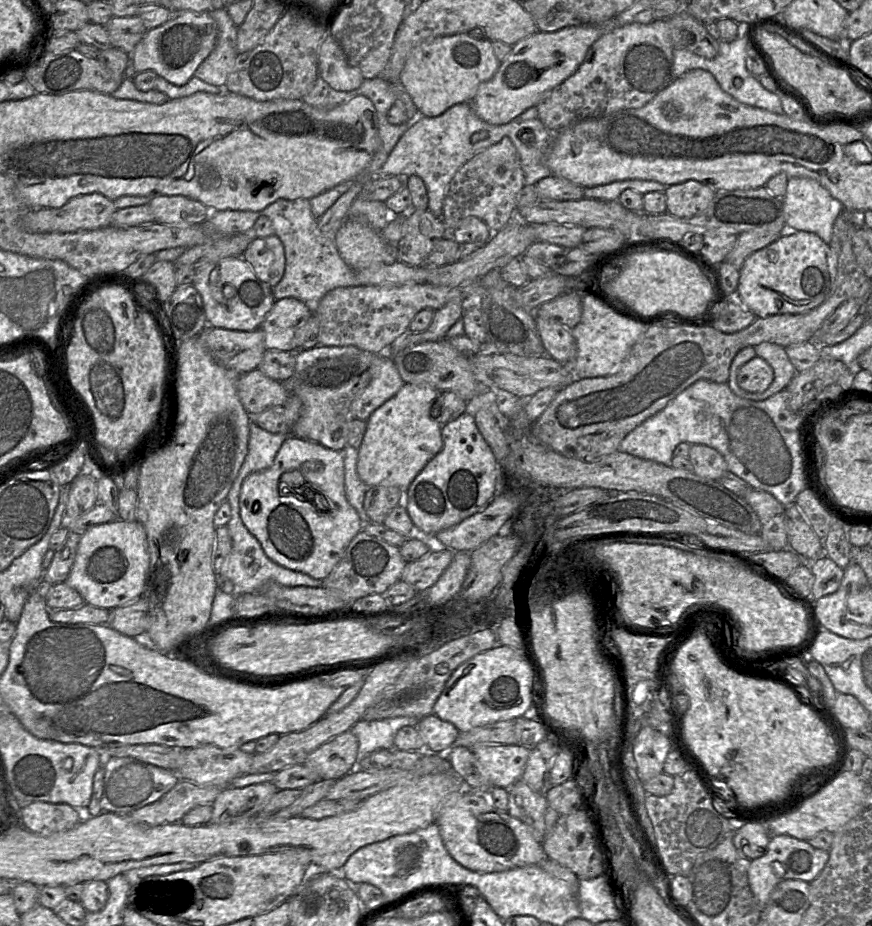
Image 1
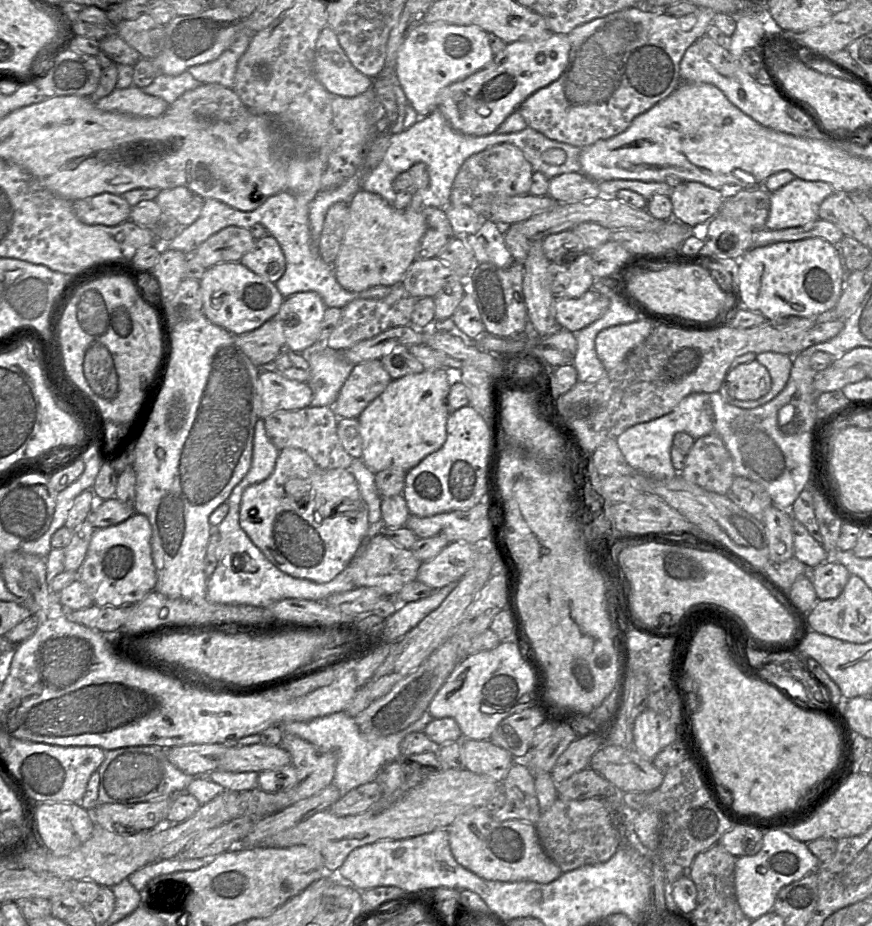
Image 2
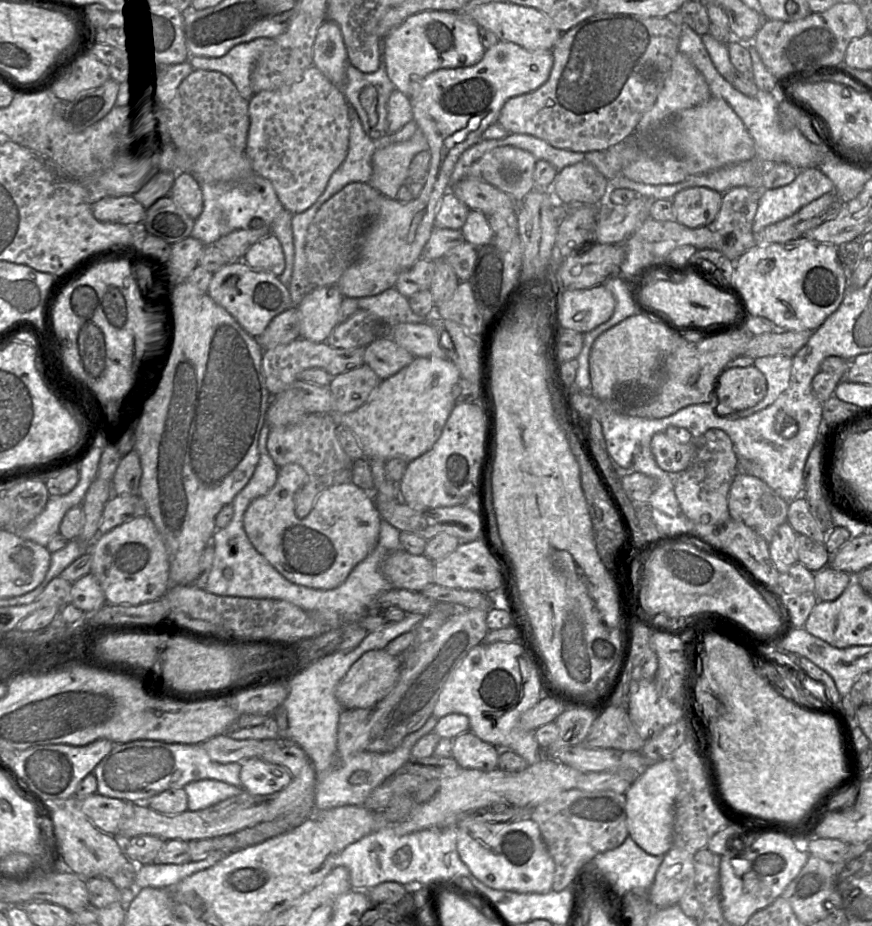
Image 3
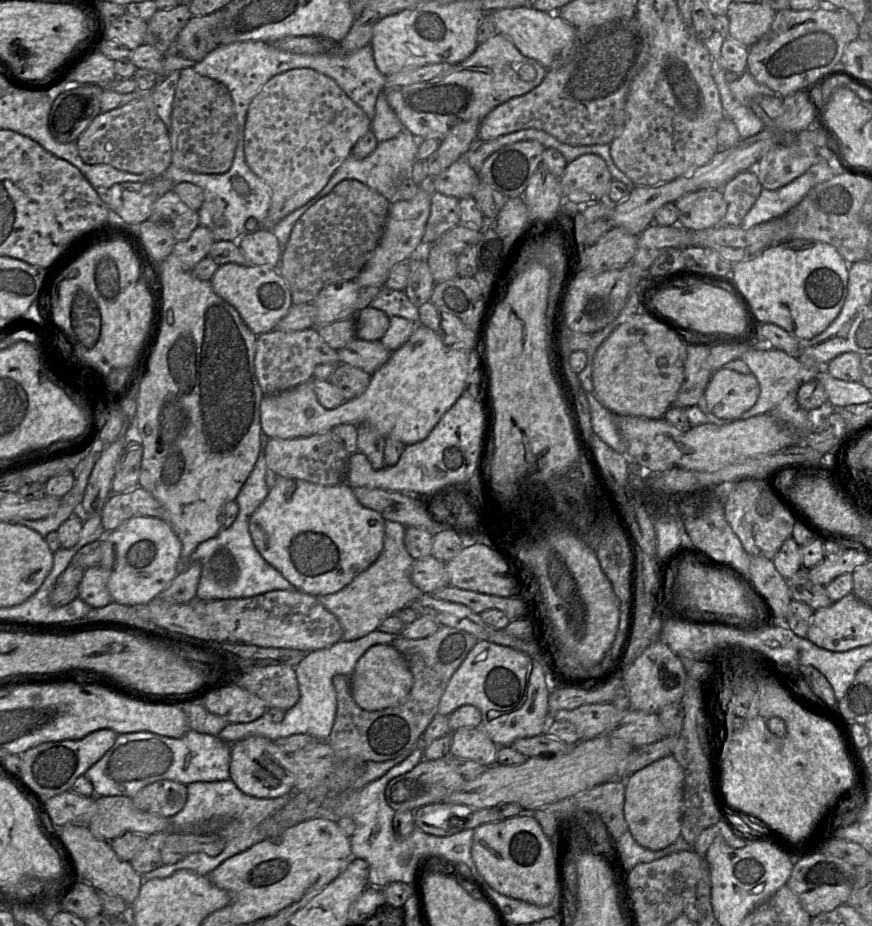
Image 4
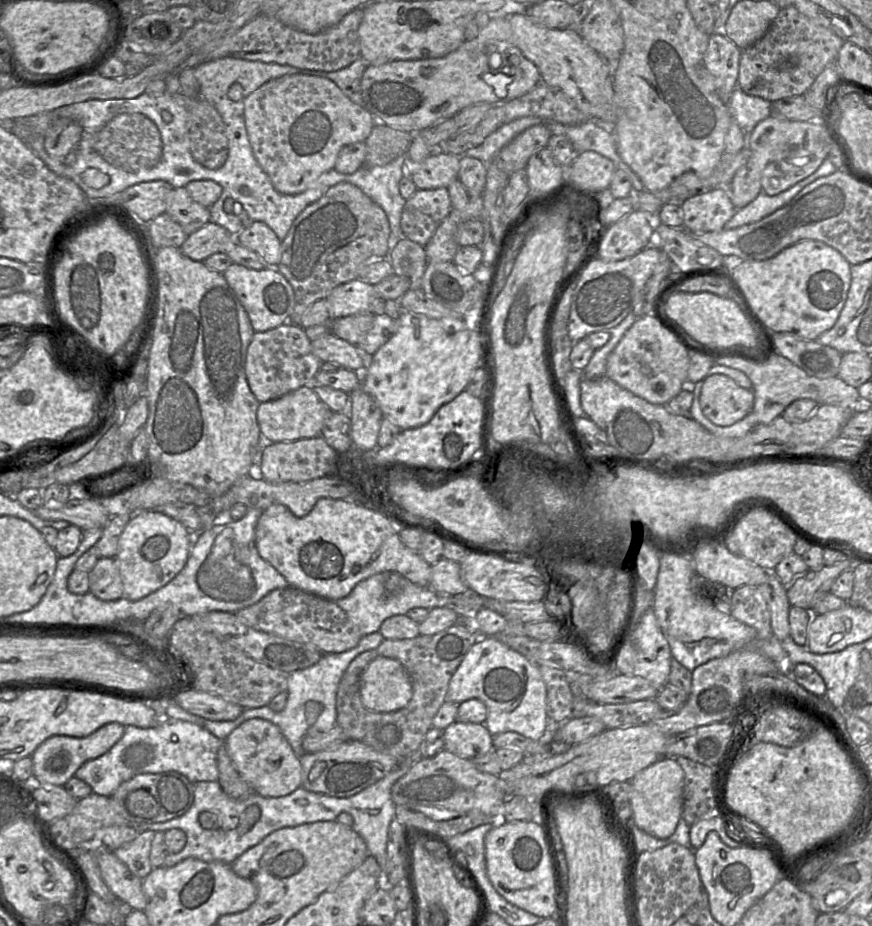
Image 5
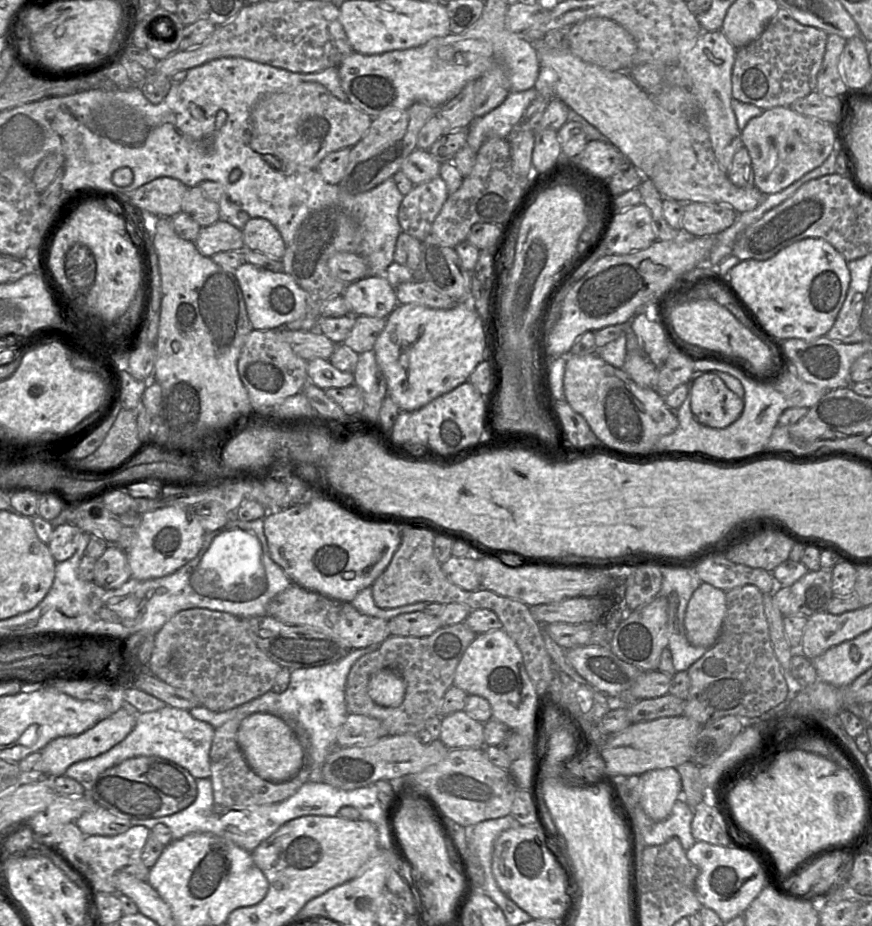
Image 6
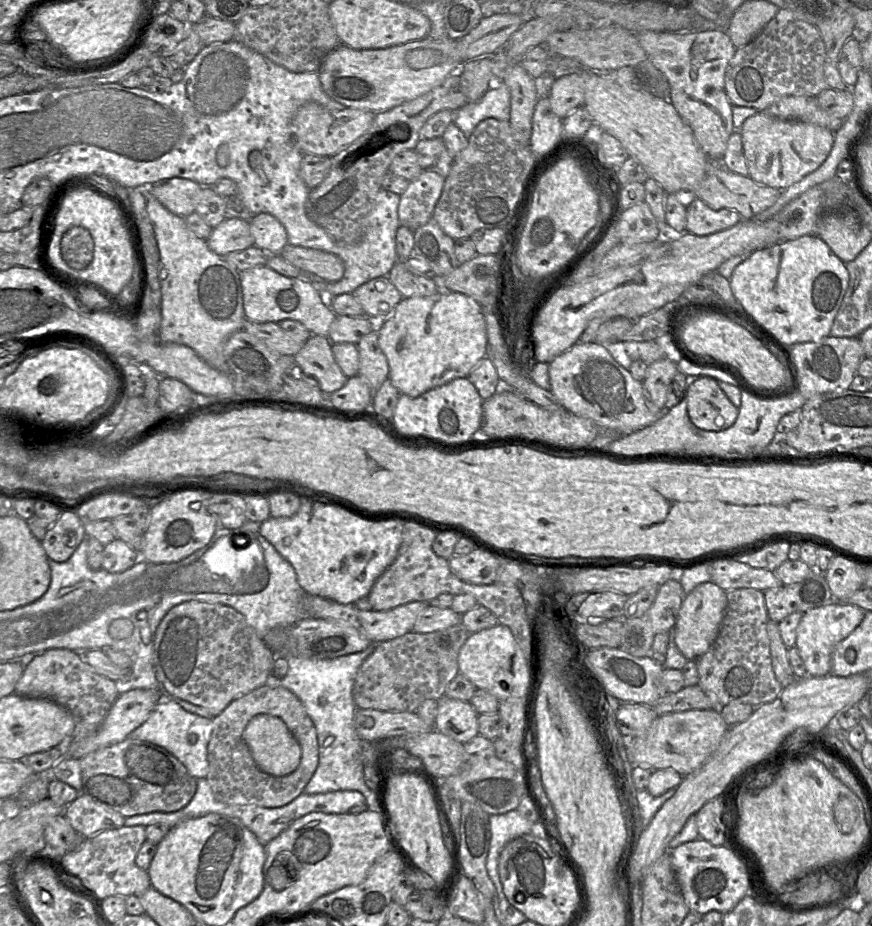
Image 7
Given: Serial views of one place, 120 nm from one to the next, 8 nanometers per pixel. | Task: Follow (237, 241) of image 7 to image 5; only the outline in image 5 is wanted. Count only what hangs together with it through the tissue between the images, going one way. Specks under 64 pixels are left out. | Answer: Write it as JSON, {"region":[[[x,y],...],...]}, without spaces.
{"region":[[[208,222],[189,235],[179,249],[188,258],[203,262],[214,253],[226,253],[235,241],[227,229]]]}

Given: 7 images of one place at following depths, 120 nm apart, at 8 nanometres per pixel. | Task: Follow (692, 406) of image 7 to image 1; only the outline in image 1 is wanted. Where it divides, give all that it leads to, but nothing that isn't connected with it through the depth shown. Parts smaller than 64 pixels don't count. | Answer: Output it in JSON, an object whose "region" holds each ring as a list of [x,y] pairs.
{"region":[[[759,356],[741,366],[737,373],[738,386],[750,393],[763,393],[774,380],[772,367]]]}

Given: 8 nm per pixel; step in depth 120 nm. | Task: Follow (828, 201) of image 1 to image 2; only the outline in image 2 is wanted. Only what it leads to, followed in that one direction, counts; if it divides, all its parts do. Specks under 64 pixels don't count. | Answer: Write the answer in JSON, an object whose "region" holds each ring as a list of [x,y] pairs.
{"region":[[[794,178],[770,193],[770,209],[764,228],[782,230],[801,227],[819,219],[819,206],[834,192],[823,181]]]}

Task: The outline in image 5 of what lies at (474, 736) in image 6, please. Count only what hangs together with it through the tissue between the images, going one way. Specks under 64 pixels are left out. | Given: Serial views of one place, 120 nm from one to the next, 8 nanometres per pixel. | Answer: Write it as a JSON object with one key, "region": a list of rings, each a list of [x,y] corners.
{"region":[[[454,721],[443,730],[444,749],[464,759],[483,756],[492,750],[493,736],[484,723]]]}

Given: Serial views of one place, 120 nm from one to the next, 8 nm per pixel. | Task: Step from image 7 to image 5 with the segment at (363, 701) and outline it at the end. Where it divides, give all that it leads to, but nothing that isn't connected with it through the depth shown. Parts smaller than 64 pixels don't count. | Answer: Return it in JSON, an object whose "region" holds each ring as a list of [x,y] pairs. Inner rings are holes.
{"region":[[[464,619],[435,634],[420,634],[409,639],[384,639],[377,648],[357,655],[348,665],[338,685],[336,695],[336,724],[343,729],[348,740],[363,742],[382,753],[392,755],[396,758],[409,758],[416,755],[426,733],[432,727],[432,720],[436,712],[444,701],[446,701],[448,684],[453,673],[458,668],[469,648],[480,636],[482,634],[474,630],[467,619]],[[378,656],[399,660],[411,678],[412,698],[404,708],[397,711],[373,712],[362,704],[360,697],[360,677],[366,666]]]}

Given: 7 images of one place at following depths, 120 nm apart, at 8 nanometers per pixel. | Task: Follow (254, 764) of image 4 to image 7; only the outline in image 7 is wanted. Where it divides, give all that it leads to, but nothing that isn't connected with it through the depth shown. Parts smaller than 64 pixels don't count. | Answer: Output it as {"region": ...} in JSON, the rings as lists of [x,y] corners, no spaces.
{"region":[[[259,714],[247,724],[243,739],[263,772],[283,777],[293,773],[301,761],[301,747],[278,717]]]}

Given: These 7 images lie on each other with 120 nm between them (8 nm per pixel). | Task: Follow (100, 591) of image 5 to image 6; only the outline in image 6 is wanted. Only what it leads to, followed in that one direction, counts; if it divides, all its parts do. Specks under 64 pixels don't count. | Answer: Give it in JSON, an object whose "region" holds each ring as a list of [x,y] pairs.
{"region":[[[108,545],[106,551],[96,560],[94,583],[106,590],[120,588],[131,579],[127,554],[115,545]]]}

